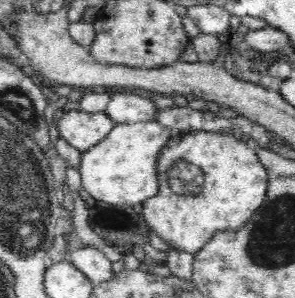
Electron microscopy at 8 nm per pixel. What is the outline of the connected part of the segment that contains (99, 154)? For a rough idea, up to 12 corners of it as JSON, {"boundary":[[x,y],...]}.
{"boundary":[[117,124],[81,153],[84,191],[112,205],[158,194],[174,132]]}

